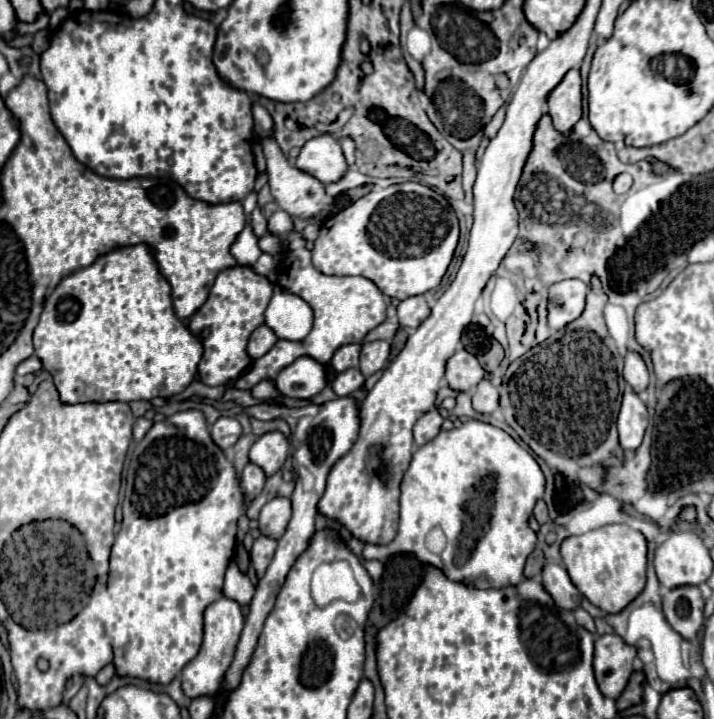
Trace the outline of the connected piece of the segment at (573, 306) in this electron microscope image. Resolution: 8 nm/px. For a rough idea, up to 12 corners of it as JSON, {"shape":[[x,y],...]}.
{"shape":[[588,285],[548,289],[548,327],[562,329],[584,311]]}

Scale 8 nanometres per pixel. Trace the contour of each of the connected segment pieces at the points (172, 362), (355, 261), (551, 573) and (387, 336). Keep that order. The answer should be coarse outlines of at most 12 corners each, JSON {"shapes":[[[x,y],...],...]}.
{"shapes":[[[146,245],[58,283],[34,351],[64,403],[172,397],[202,343]],[[416,181],[322,225],[312,263],[402,301],[440,285],[450,203]],[[560,563],[544,565],[542,585],[562,609],[578,609],[582,595]],[[384,321],[366,335],[366,341],[392,341],[400,325]]]}

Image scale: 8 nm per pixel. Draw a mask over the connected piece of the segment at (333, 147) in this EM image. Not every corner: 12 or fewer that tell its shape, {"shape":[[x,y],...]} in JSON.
{"shape":[[332,135],[302,147],[296,167],[328,185],[346,161]]}

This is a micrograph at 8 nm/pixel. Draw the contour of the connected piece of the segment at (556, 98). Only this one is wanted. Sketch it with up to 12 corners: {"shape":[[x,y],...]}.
{"shape":[[570,69],[548,95],[554,127],[582,117],[580,73]]}

